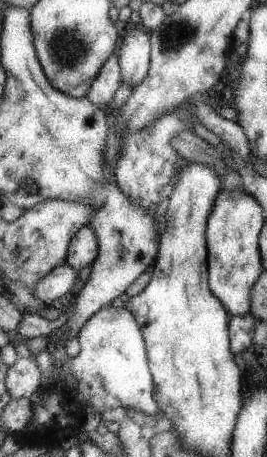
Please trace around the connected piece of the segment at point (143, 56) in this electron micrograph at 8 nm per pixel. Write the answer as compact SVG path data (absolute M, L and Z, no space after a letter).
M143 26L130 27L121 47L121 67L123 81L132 89L141 85L149 75L151 51L153 49L151 32Z

